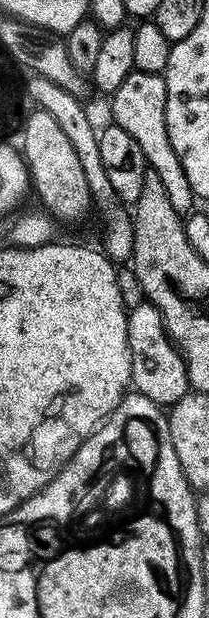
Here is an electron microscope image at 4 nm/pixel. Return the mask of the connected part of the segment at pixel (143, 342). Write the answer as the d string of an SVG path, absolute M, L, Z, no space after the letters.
M150 302L128 311L128 348L132 362L132 382L135 394L150 397L157 404L168 407L190 391L188 365L180 348L168 338L164 318L158 308Z

